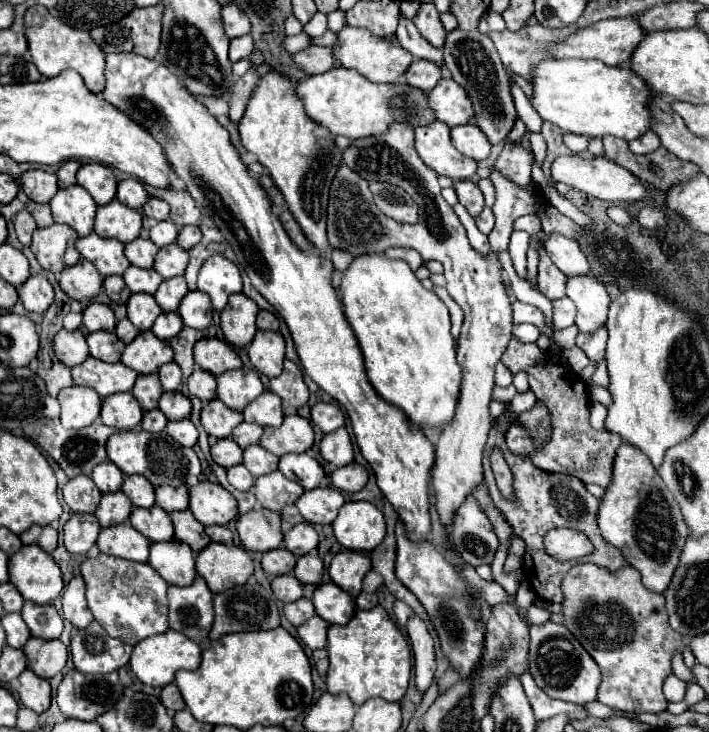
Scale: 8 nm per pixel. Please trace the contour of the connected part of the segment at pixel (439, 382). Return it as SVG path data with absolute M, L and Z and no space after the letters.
M385 254L355 256L343 274L341 294L345 318L357 336L367 376L379 396L399 406L411 418L411 422L415 422L415 426L441 430L447 422L451 422L455 414L461 382L461 366L455 358L455 342L449 332L451 322L447 306L431 290L425 290L421 286L415 272L409 270L409 264L405 260L393 260Z

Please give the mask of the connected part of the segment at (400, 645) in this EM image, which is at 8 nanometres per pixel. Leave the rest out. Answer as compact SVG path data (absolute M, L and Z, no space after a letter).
M383 606L357 610L349 624L329 626L327 638L331 664L325 682L331 694L347 694L355 706L373 696L389 702L399 702L405 696L413 664L411 648Z

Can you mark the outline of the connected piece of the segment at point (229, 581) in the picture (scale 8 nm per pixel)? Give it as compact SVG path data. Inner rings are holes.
M211 542L197 554L197 574L213 594L243 586L253 576L253 560L239 546Z

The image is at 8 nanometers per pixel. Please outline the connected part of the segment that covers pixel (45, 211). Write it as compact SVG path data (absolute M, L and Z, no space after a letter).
M33 204L31 206L31 214L33 214L33 218L35 218L39 228L45 228L45 226L53 224L53 216L51 216L51 210L49 210L49 204Z

